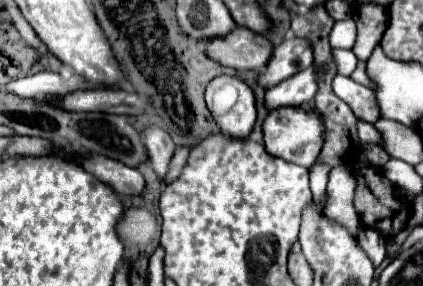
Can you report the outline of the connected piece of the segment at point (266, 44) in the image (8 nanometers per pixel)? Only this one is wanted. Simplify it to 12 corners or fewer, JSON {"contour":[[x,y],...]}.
{"contour":[[241,26],[205,42],[213,60],[261,72],[271,60],[269,38]]}

